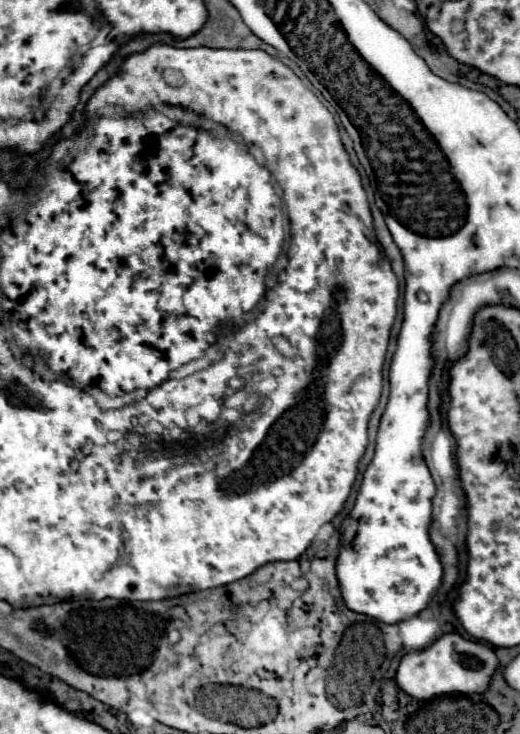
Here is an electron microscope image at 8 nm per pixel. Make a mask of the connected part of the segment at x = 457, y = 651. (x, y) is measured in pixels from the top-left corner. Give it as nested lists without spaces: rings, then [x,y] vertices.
[[[444,634],[432,646],[406,654],[398,666],[396,682],[404,692],[408,692],[412,698],[418,700],[430,700],[434,696],[454,694],[454,692],[482,694],[488,690],[498,666],[500,662],[490,646],[466,640],[460,634]]]

